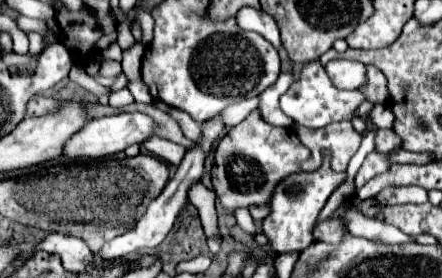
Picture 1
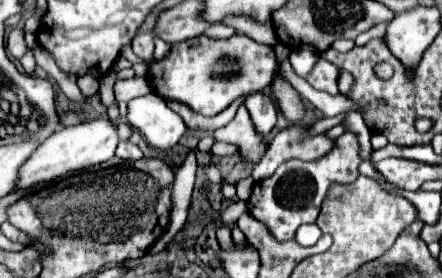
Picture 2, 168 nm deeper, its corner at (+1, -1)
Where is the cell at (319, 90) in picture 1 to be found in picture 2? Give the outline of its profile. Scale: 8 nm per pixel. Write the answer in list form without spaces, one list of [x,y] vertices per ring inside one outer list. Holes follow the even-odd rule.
[[[294,50],[290,54],[290,64],[294,72],[302,78],[312,70],[312,64],[316,64],[316,60],[318,60],[318,54],[314,54],[312,50]]]

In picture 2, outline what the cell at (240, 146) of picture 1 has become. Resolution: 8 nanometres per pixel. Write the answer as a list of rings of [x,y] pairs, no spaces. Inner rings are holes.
[[[244,104],[238,108],[238,112],[230,124],[214,130],[214,138],[220,142],[236,144],[240,148],[240,156],[250,162],[258,162],[268,148],[268,144],[264,144],[264,138],[256,134]]]

